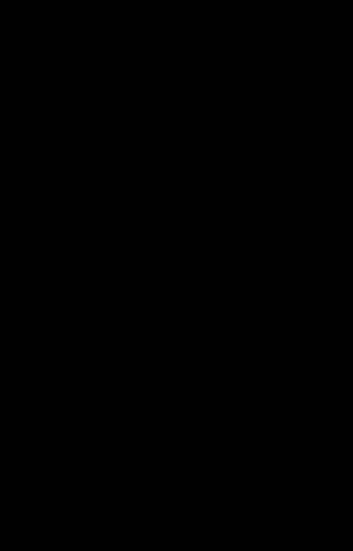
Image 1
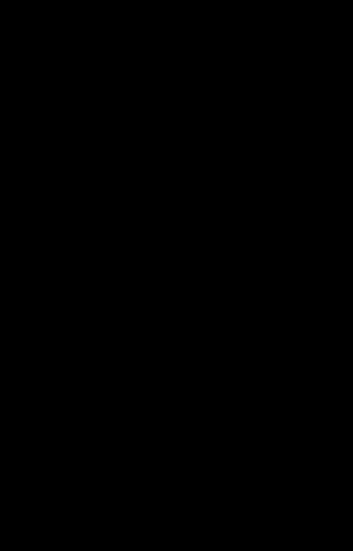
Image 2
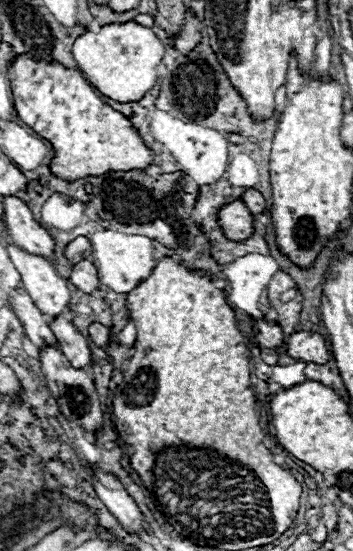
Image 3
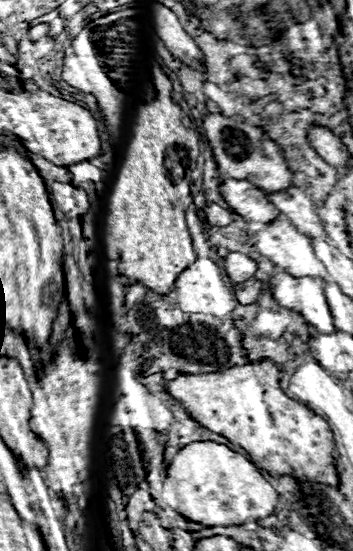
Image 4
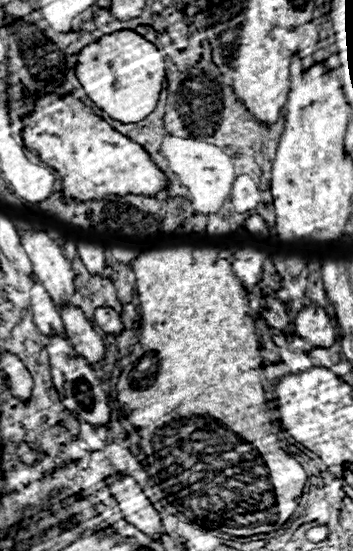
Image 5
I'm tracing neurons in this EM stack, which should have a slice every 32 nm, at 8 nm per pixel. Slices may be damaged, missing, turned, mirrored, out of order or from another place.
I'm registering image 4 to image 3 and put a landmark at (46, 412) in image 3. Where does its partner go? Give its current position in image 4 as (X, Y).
(282, 126)

